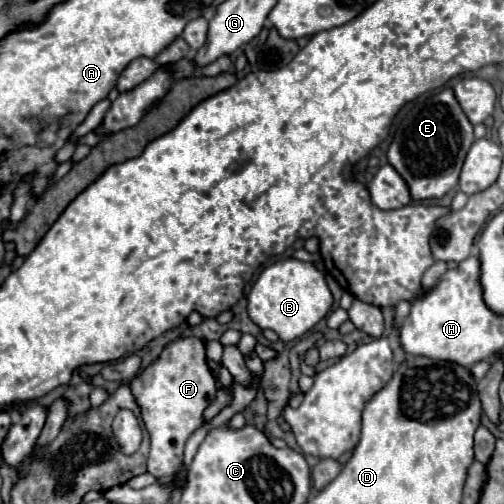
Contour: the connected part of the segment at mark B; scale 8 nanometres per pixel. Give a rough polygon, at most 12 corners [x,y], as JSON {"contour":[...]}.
{"contour":[[295,258],[269,264],[247,296],[249,318],[283,342],[333,304],[325,272]]}

